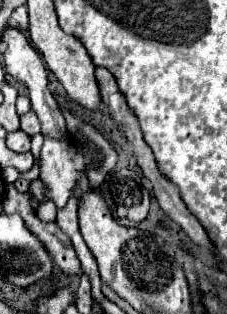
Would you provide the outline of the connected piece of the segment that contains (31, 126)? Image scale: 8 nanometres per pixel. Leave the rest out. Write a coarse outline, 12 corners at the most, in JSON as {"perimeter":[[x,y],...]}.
{"perimeter":[[33,110],[19,116],[22,130],[41,133],[41,124]]}

